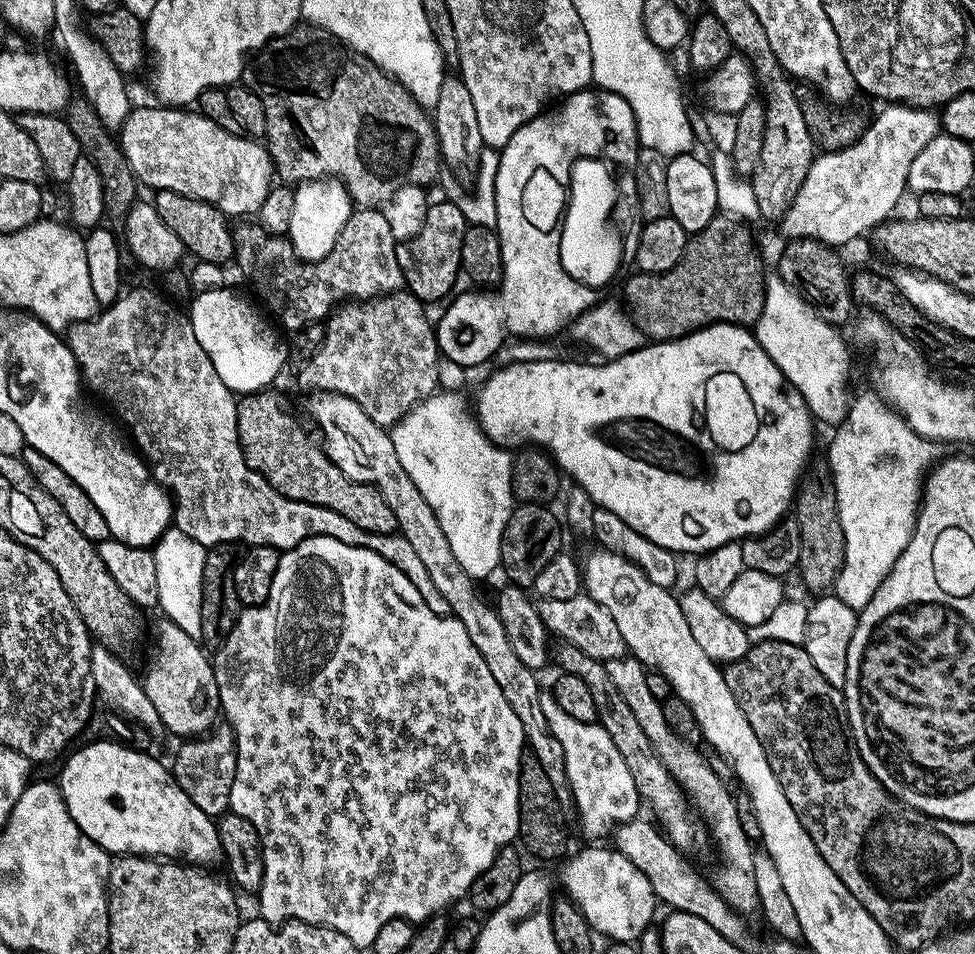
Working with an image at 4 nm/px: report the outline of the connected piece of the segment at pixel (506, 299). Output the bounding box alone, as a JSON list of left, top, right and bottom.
[435,90,640,368]

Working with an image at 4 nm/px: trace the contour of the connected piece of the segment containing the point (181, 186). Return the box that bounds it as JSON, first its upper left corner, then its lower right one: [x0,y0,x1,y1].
[118,106,274,218]

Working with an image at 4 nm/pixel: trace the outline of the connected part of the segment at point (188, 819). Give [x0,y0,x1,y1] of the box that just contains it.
[58,738,221,866]

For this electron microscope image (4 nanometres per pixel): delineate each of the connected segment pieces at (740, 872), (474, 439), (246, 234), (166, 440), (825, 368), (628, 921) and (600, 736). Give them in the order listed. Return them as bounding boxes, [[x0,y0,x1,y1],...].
[[606,654,760,914],[390,392,514,576],[234,208,404,330],[66,288,449,615],[754,272,850,428],[560,847,658,938],[540,691,642,836]]

